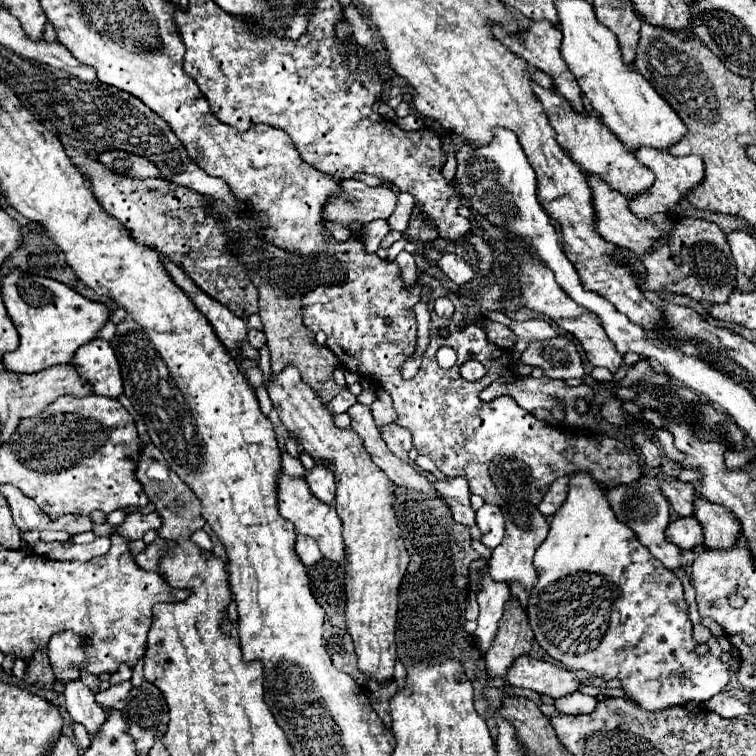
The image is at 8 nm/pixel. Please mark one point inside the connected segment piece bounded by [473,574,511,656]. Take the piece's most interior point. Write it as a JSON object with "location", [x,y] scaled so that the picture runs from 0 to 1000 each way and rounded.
{"location":[649,791]}

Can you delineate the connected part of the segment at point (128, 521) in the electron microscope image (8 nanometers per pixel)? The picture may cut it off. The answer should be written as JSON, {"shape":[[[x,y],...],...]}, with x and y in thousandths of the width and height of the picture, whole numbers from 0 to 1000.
{"shape":[[[176,677],[165,685],[165,690],[155,698],[149,698],[149,704],[157,704],[160,709],[171,712],[171,714],[181,714],[181,712],[189,712],[189,706],[194,701],[208,701],[213,696],[213,683],[208,677],[202,680],[184,680],[184,677]]]}

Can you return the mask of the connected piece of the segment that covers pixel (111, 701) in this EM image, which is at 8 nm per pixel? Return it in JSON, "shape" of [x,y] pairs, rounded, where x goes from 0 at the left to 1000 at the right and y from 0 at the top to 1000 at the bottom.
{"shape":[[[173,902],[149,905],[142,913],[134,913],[131,918],[126,918],[126,926],[131,926],[131,934],[136,934],[139,939],[142,937],[160,939],[165,934],[165,923],[168,923],[168,915],[173,913],[173,907],[176,907]]]}

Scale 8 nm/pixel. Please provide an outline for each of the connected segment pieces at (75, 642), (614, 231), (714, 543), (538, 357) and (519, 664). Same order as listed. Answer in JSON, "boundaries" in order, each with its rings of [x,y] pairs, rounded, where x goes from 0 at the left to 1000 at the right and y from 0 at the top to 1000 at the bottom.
{"boundaries":[[[[86,833],[78,836],[73,841],[67,841],[65,847],[65,860],[62,868],[67,873],[70,889],[78,899],[89,902],[97,897],[104,897],[107,892],[107,878],[112,873],[112,857],[110,857],[110,844],[102,839],[97,839],[97,833]]],[[[771,228],[776,235],[776,243],[782,246],[784,254],[784,278],[787,278],[787,304],[792,307],[792,312],[798,312],[803,320],[813,323],[813,325],[827,325],[840,336],[853,333],[872,312],[880,312],[888,304],[888,286],[882,283],[864,283],[858,291],[848,291],[843,288],[832,275],[829,275],[829,262],[811,251],[806,243],[800,243],[800,238],[795,238],[787,230]]],[[[927,653],[919,656],[917,677],[930,696],[935,725],[962,725],[972,720],[980,693],[970,677],[964,677],[951,667],[940,667]]],[[[750,444],[700,455],[697,463],[692,466],[692,481],[713,484],[721,489],[726,500],[739,503],[774,497],[774,481],[766,471],[766,463]]],[[[692,868],[681,873],[673,884],[671,902],[684,910],[700,910],[710,918],[721,918],[729,923],[742,923],[755,915],[763,915],[769,902],[750,884],[734,881],[718,873],[702,873],[702,868]]]]}

